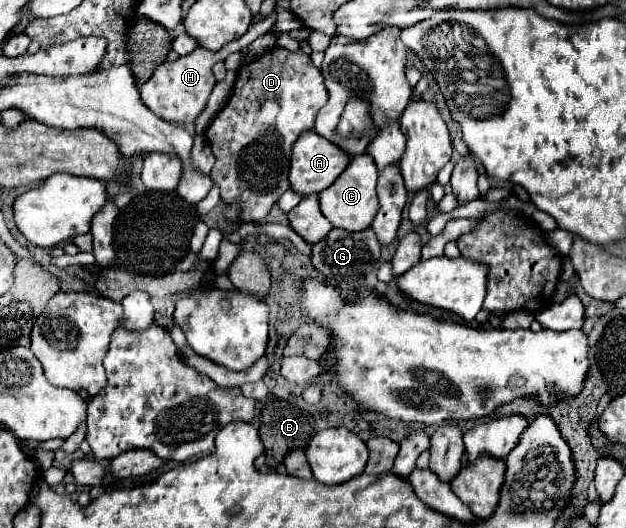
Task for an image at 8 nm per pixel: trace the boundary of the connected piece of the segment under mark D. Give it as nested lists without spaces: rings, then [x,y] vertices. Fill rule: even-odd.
[[[273,47],[263,57],[239,69],[231,99],[207,127],[205,135],[217,157],[211,177],[217,181],[225,203],[235,199],[243,201],[243,221],[253,223],[263,219],[291,187],[287,177],[293,143],[301,131],[313,129],[315,115],[327,99],[323,75],[305,53]],[[277,123],[285,123],[285,127]]]

